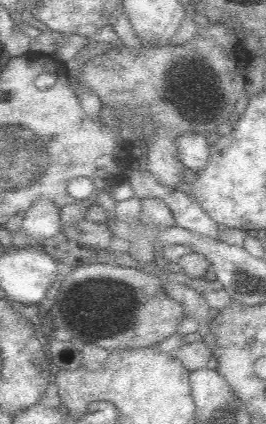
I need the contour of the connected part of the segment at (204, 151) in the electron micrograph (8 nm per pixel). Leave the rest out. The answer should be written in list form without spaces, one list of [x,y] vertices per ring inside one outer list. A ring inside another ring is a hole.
[[[181,133],[175,141],[177,149],[179,149],[179,159],[187,169],[193,171],[201,171],[205,167],[205,163],[209,161],[209,153],[211,153],[211,145],[213,143],[209,137],[205,135],[197,135],[197,133]]]

